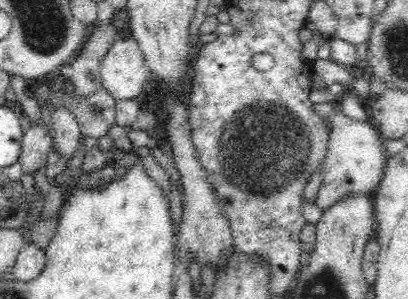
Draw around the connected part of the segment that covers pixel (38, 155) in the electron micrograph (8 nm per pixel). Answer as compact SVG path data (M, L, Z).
M32 122L23 133L19 161L26 173L32 174L38 167L46 164L52 147L52 135L45 122Z

